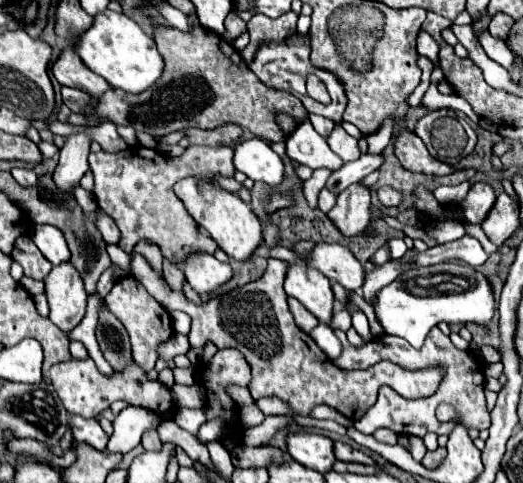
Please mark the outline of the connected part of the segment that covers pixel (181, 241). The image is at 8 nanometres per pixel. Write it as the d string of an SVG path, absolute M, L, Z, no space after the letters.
M129 146L117 154L101 150L89 154L89 168L95 178L93 196L97 206L119 226L123 236L119 246L125 252L131 252L139 240L151 240L161 248L165 258L179 264L191 250L207 254L217 250L217 244L199 232L199 226L173 192L173 184L185 176L199 176L203 180L213 180L211 176L215 174L233 176L233 150L229 146L189 146L179 158L169 158L143 146Z

